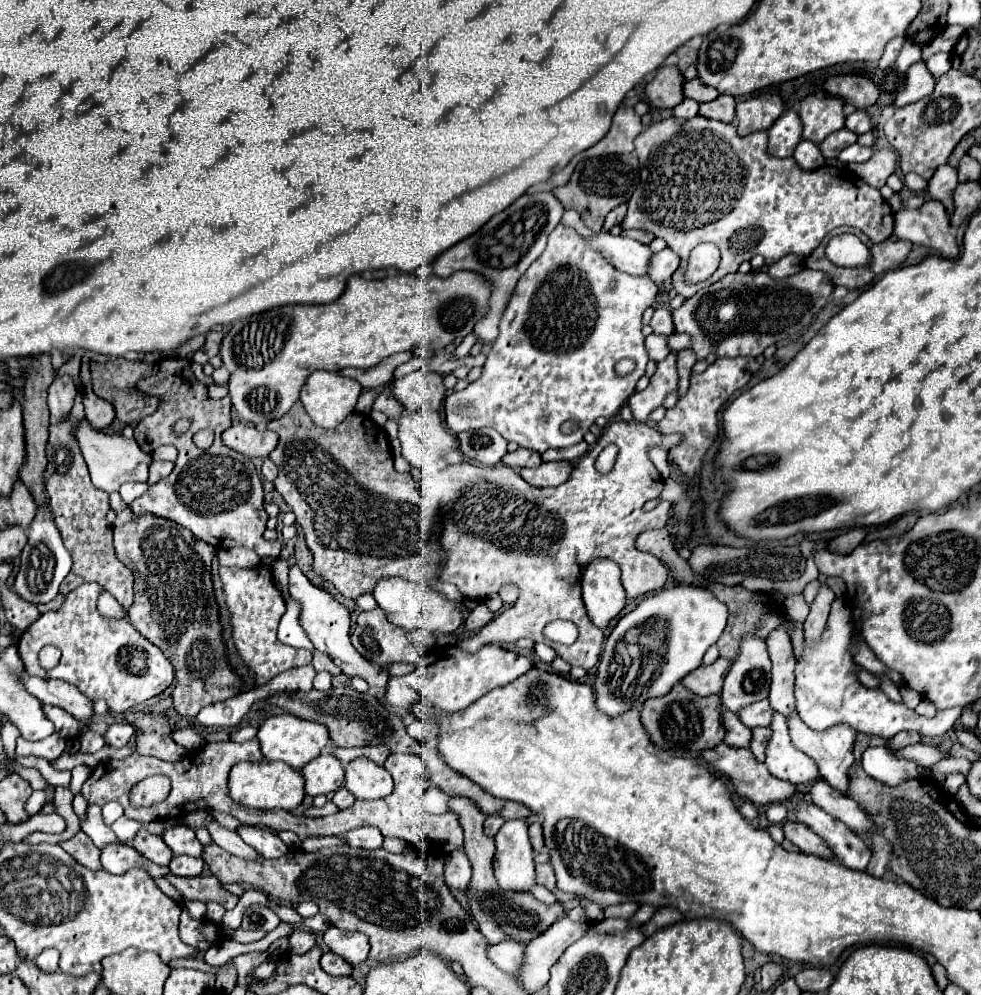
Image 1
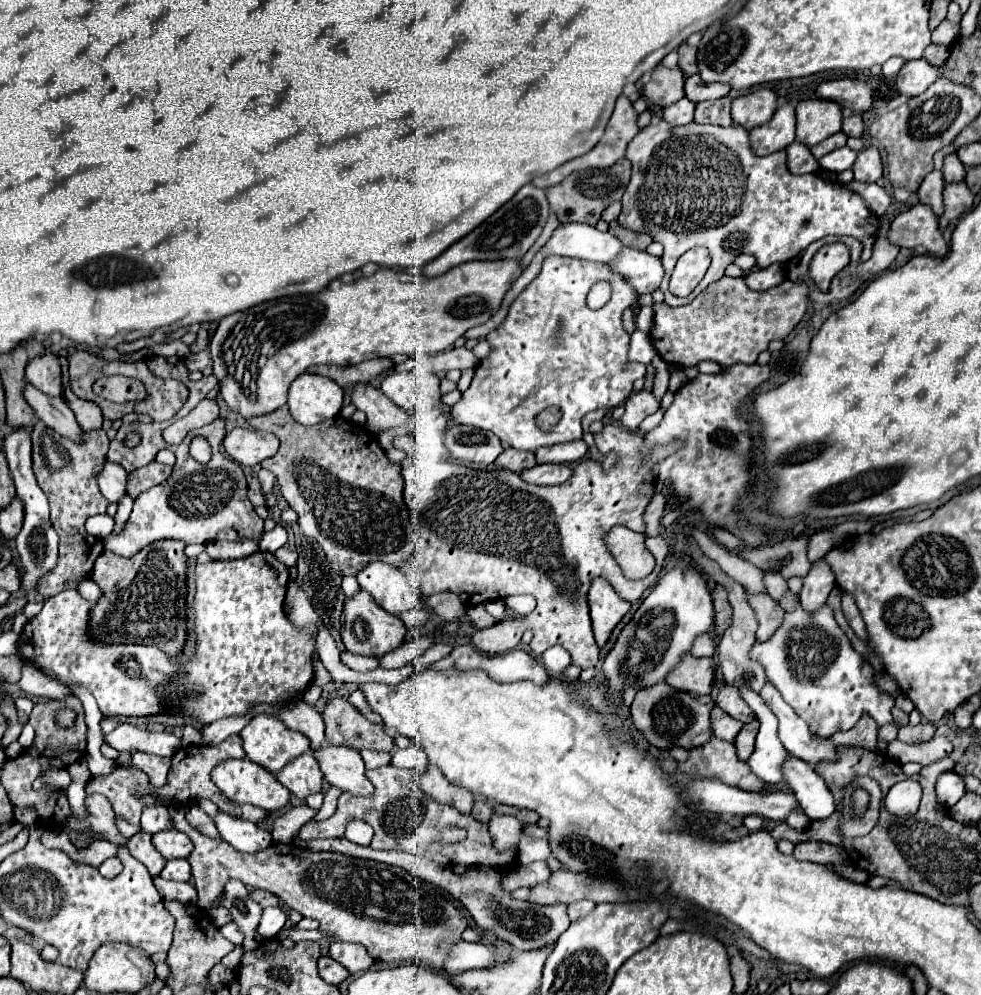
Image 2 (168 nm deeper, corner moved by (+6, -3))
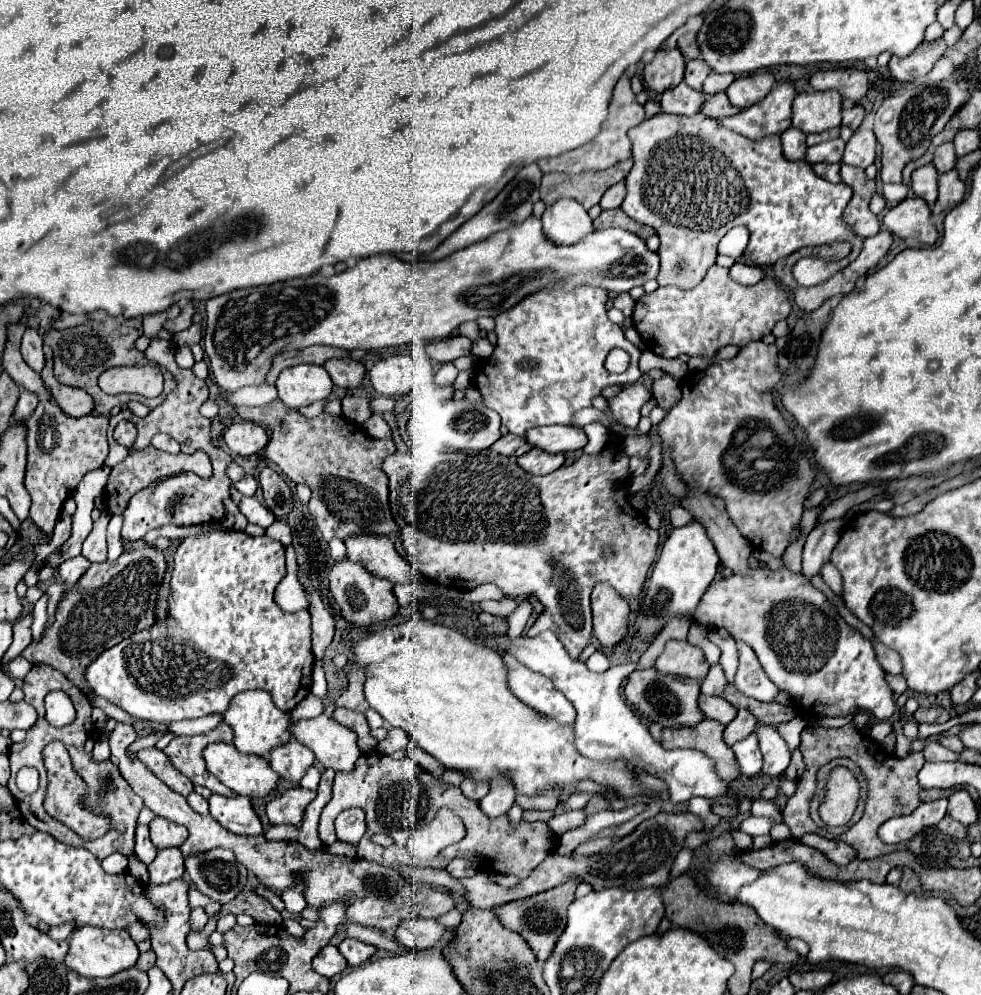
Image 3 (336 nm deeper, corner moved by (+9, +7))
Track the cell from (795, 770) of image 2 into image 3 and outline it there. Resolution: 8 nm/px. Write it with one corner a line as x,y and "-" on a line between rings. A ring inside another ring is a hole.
759,724
757,736
763,752
763,774
771,778
779,778
791,762
791,750
787,742
779,736
777,728
765,724

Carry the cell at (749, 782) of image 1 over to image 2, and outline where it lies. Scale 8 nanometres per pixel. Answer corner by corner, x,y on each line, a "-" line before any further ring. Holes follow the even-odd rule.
710,738
706,744
692,748
686,762
678,762
678,770
698,776
714,776
724,784
736,786
748,792
762,792
764,782
754,776
746,762
736,758
734,744
718,738

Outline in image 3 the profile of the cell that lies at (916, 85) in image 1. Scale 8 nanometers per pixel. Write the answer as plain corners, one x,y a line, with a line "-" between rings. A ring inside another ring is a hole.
939,38
931,44
921,44
913,54
905,58
891,56
891,62
889,62
891,76
899,82
911,82
915,78
921,78
933,68
933,64
945,54
945,50
947,50
947,44

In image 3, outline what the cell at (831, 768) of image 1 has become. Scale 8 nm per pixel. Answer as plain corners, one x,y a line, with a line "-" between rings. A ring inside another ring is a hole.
737,644
737,648
739,648
739,672
735,676
737,690
759,702
775,702
779,688
767,678
755,652
747,644

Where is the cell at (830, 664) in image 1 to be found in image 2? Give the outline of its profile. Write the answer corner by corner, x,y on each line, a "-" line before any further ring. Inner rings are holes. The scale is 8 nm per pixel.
798,602
792,612
784,614
782,626
772,638
754,642
750,658
764,666
768,682
778,688
782,698
808,722
810,732
816,736
828,738
834,732
850,730
864,712
870,714
878,726
898,724
890,714
894,698
874,684
874,668
852,648
828,606
806,614

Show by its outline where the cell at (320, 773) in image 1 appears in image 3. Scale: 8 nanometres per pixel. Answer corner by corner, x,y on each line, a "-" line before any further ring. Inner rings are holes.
291,738
287,744
273,748
269,752
269,766
285,780
299,784
301,778
305,776
305,772
313,766
315,762
315,754
299,744
295,738

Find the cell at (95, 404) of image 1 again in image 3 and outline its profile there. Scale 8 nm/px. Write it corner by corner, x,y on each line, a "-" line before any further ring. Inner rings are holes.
45,346
43,352
47,356
47,364
41,372
41,378
47,384
47,388
51,390
53,400
61,406
61,410
65,414
69,414
73,418
81,418
81,416
91,414
93,412
93,398
81,388
71,388
71,386
59,384
53,376
53,350
49,346

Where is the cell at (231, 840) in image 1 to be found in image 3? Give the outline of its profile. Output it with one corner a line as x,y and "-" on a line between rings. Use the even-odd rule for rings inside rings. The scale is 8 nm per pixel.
191,792
191,794
187,796
187,802
189,802
189,806
191,806
197,814
201,814
201,816
207,816
207,814
209,814
209,804
207,804
207,800
205,800
203,796
199,796
197,792

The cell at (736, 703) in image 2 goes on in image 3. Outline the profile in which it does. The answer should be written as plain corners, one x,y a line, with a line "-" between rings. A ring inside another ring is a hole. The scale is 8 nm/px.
715,664
715,666
711,666
707,678
701,682
701,692
707,696
721,696
725,686
727,686
727,680
723,676
723,668
721,668
721,664

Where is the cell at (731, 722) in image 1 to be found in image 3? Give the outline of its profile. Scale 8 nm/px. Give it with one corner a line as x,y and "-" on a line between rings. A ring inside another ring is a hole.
705,694
699,696
699,708
703,710
705,718
717,720
723,726
727,726
737,716
737,708
733,704
729,704
723,698
713,698
713,696
705,696

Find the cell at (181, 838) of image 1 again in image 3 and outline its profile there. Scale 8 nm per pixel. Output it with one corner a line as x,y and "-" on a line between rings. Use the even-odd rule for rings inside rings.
155,816
151,820
149,828
151,828
151,840
153,840
155,848
159,848
159,850
181,846
189,836
187,828
183,828
181,824
175,824
171,820
159,818
159,816

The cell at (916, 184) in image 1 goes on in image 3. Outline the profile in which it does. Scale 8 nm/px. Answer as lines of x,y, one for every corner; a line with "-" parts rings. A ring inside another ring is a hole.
885,184
883,186
883,196
889,204
899,204
901,200
905,200
909,194
909,186
905,184

